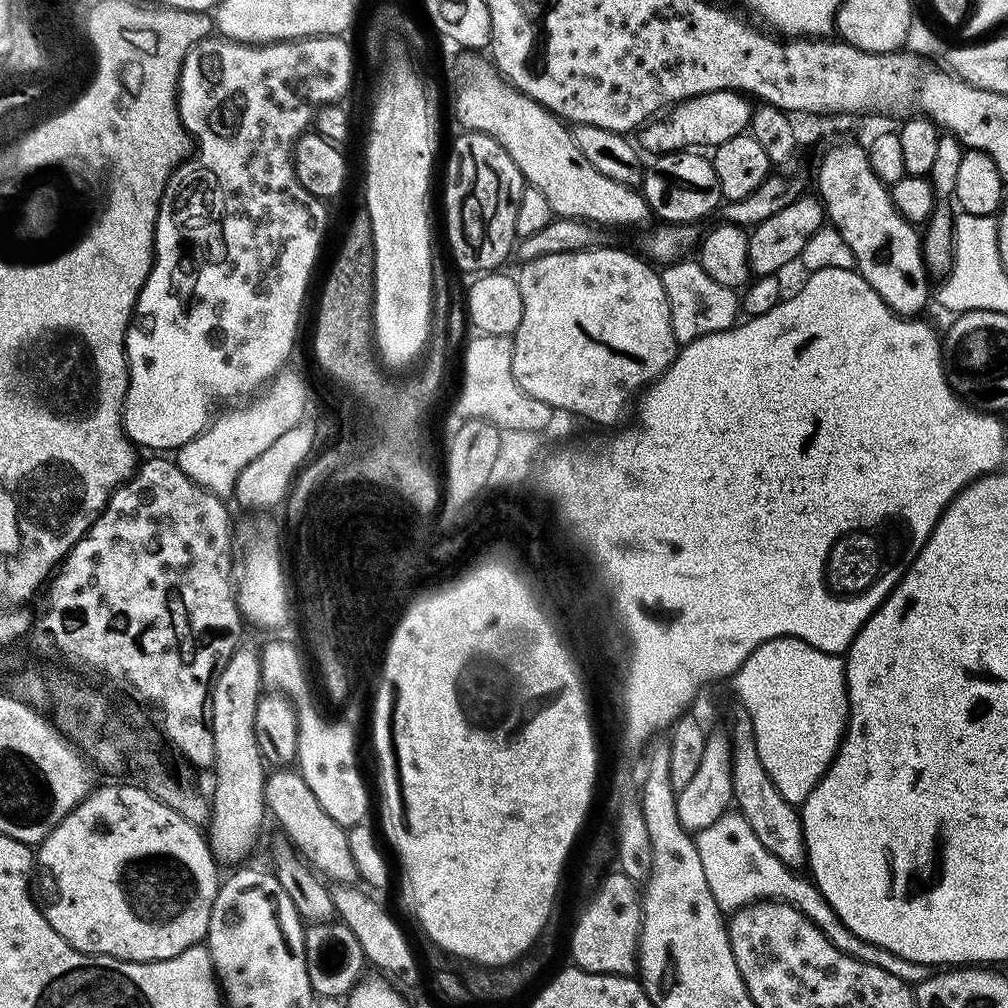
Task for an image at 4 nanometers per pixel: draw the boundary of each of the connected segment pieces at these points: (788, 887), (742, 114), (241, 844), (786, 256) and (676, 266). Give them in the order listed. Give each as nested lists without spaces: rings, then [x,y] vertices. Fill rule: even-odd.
[[[732,810],[720,816],[714,826],[706,826],[695,833],[694,839],[698,846],[698,858],[702,858],[702,870],[706,870],[710,894],[714,894],[714,902],[718,902],[721,912],[731,914],[760,900],[780,900],[806,914],[806,918],[810,918],[814,926],[822,929],[826,938],[830,938],[832,945],[842,950],[842,954],[850,954],[850,958],[858,958],[858,962],[866,962],[866,966],[878,966],[878,970],[894,974],[898,982],[915,986],[930,974],[929,965],[902,958],[902,954],[894,954],[882,946],[874,946],[872,942],[858,938],[858,934],[849,930],[834,914],[824,895],[807,875],[788,868],[781,860],[774,858],[774,854],[770,854],[762,842],[758,842],[754,830],[750,830],[750,822],[746,822],[746,818],[739,812]]]
[[[731,90],[695,96],[675,110],[669,111],[663,118],[653,119],[643,125],[638,132],[639,147],[645,153],[648,151],[652,152],[651,154],[663,154],[677,150],[692,150],[700,146],[696,144],[715,146],[726,142],[741,135],[752,121],[753,105],[748,105],[744,100],[747,99],[741,93]]]
[[[247,642],[241,643],[212,681],[210,723],[214,740],[214,773],[216,785],[210,791],[210,819],[206,839],[212,855],[221,865],[239,865],[256,844],[256,835],[266,820],[264,777],[266,761],[258,750],[254,734],[254,710],[262,695],[260,653]]]
[[[819,195],[800,196],[782,210],[770,214],[748,232],[748,271],[753,277],[776,276],[787,264],[796,264],[802,250],[818,229],[825,227],[824,202]]]
[[[686,258],[665,265],[661,269],[660,277],[670,302],[672,329],[677,343],[685,344],[708,333],[731,328],[737,323],[740,314],[740,298],[737,291],[715,282],[702,270],[699,261],[690,262]]]

